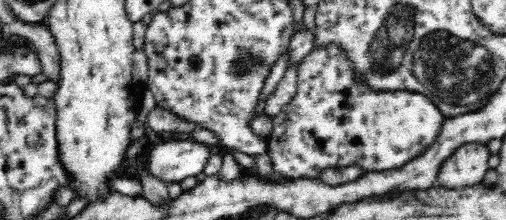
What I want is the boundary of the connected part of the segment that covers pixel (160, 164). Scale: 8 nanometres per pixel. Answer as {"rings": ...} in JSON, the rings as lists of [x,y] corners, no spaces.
{"rings":[[[176,140],[157,145],[146,159],[147,168],[166,184],[195,177],[202,172],[209,157],[222,147],[197,141]]]}

